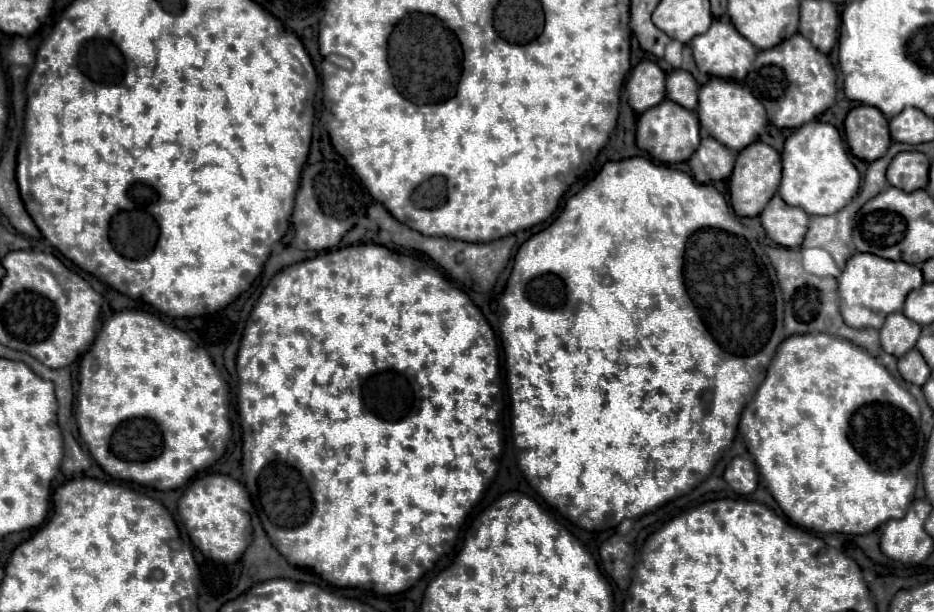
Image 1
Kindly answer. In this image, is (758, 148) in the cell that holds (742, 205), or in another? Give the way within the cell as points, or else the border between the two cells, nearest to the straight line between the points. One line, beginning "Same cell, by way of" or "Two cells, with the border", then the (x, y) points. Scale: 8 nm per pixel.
Same cell, by way of (741, 205), (738, 168)

